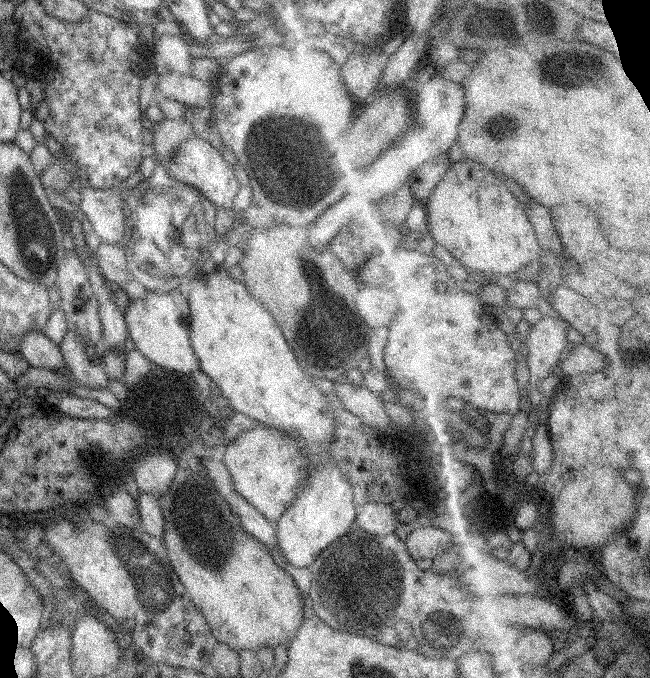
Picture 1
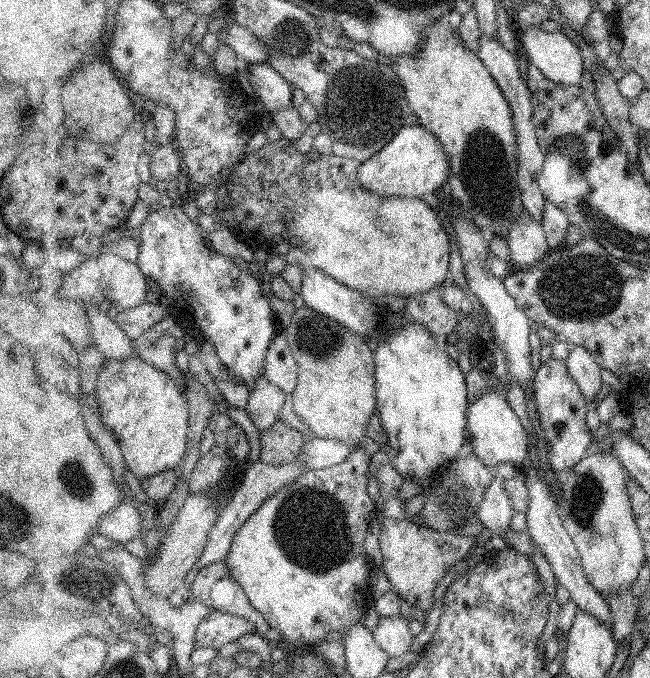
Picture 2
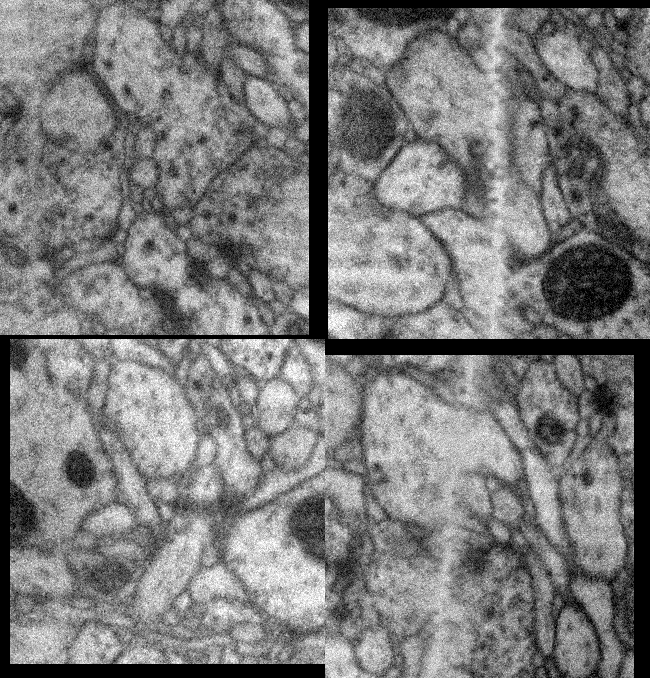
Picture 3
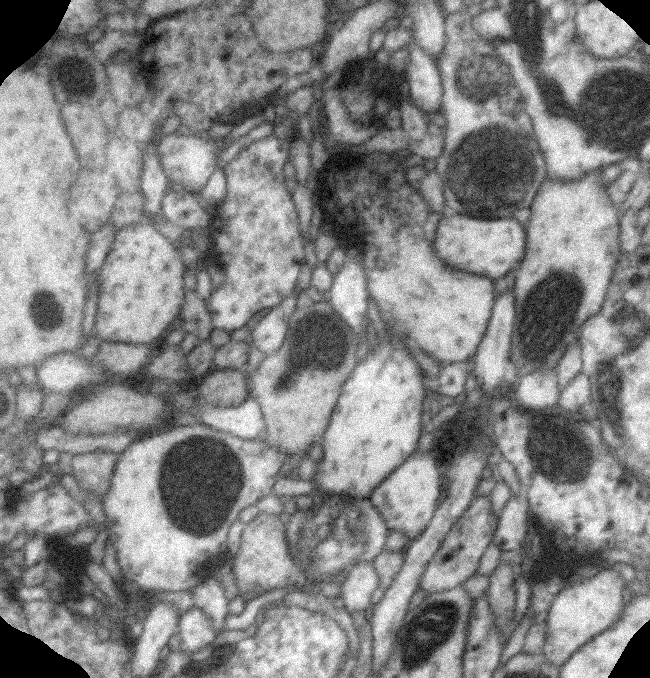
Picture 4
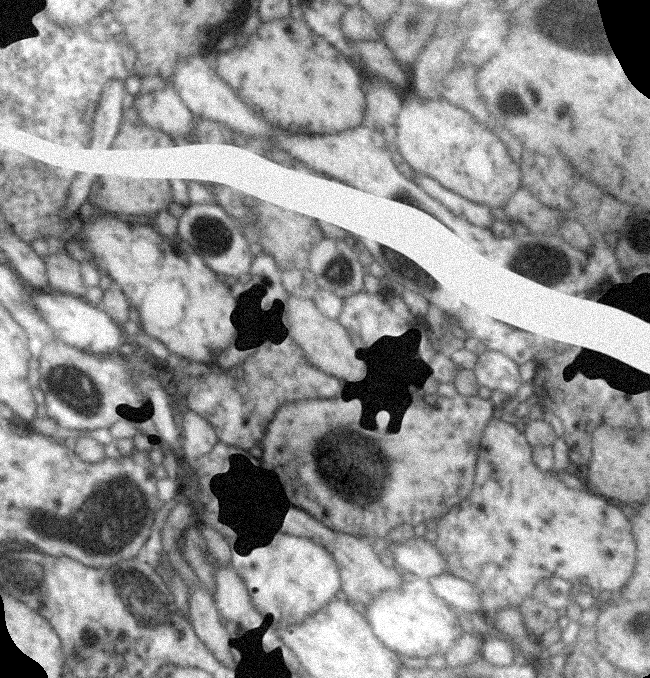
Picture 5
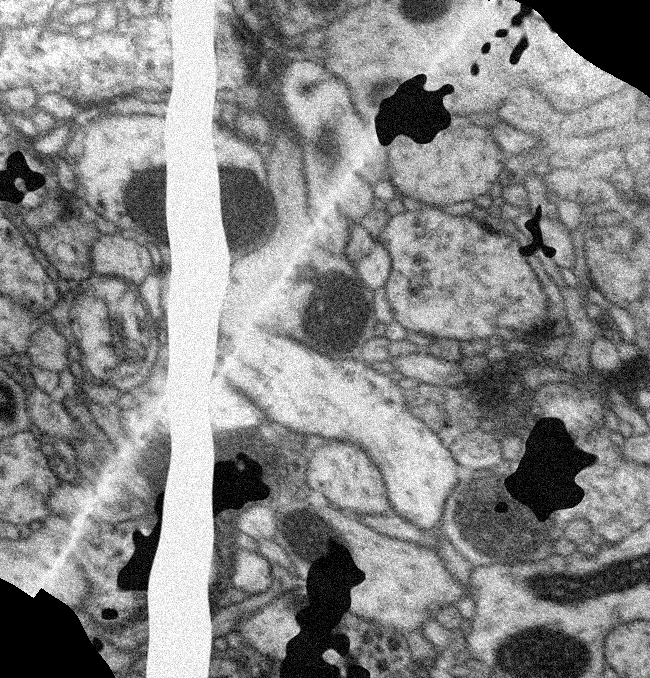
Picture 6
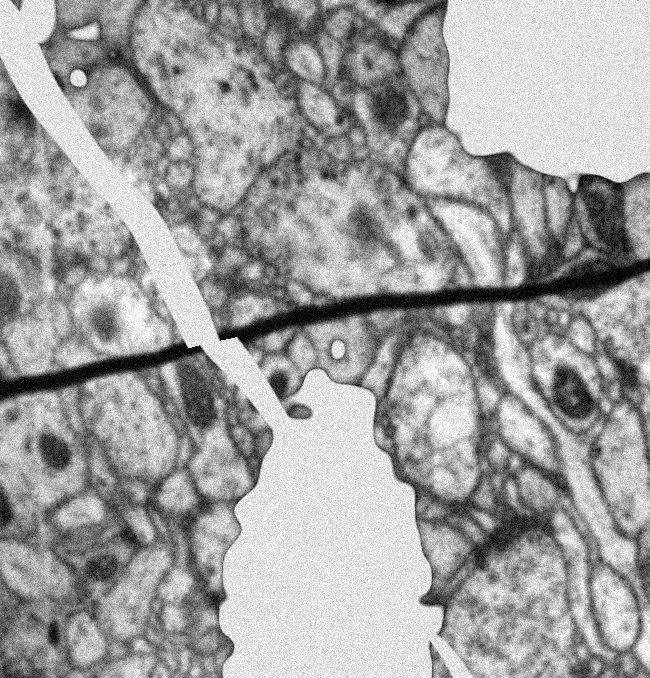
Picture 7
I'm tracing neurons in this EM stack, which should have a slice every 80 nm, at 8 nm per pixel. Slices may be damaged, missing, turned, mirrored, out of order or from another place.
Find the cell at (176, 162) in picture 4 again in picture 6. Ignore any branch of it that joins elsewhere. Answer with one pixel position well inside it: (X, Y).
(554, 235)

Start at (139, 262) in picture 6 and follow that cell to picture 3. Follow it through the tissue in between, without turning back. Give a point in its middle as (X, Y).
(405, 589)

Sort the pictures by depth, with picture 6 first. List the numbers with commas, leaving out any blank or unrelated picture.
6, 1, 4, 2, 3, 7, 5

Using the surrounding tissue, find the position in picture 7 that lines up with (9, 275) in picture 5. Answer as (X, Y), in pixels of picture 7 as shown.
(590, 517)

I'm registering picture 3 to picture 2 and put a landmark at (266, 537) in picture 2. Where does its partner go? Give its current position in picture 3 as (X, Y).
(275, 534)

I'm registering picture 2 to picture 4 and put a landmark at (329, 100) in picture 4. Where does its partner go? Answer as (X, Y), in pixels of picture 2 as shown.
(186, 144)

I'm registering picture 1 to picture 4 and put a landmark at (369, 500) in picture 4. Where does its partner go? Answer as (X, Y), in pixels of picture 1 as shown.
(174, 284)

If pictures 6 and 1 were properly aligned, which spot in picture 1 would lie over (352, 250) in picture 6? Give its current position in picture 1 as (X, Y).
(367, 276)

